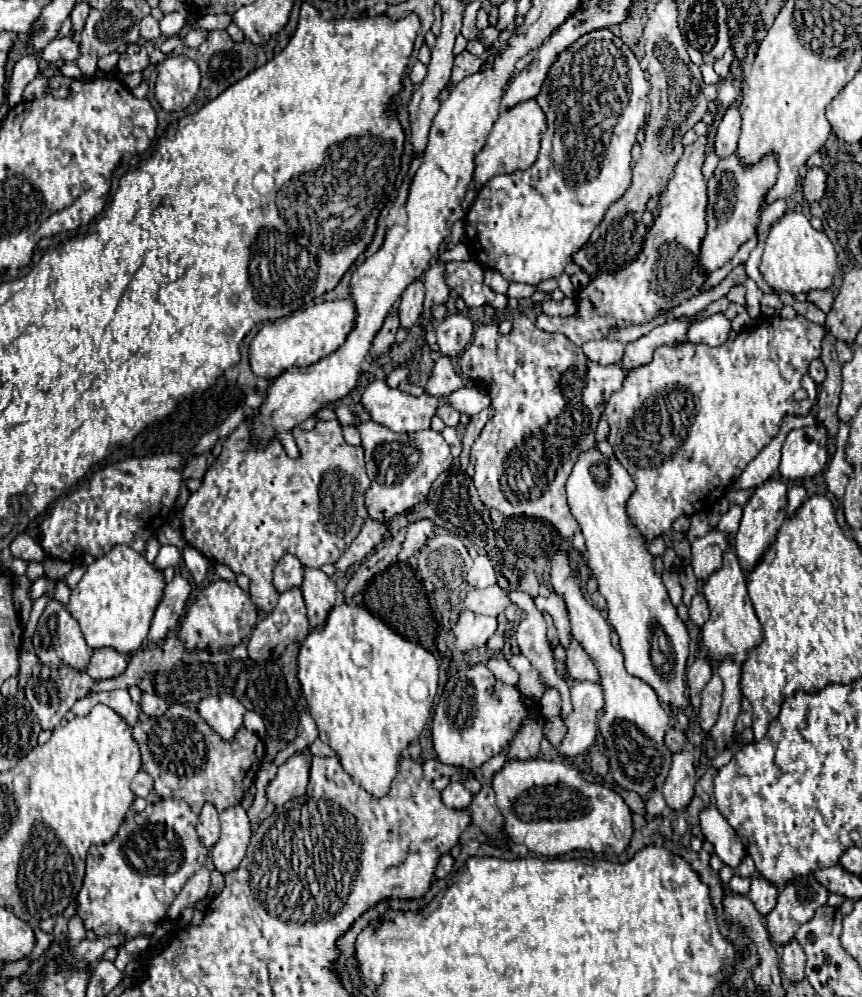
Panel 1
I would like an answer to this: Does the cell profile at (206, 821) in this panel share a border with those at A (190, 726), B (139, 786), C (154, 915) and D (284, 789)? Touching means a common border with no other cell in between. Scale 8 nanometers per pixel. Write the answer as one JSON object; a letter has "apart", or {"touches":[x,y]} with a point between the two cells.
{"A":{"touches":[213,804]},"B":"apart","C":{"touches":[198,835]},"D":"apart"}

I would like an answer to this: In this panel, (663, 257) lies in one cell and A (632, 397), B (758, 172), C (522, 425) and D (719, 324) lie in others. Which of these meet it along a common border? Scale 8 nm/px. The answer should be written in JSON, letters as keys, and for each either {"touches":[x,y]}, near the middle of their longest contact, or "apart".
{"A":"apart","B":{"touches":[706,231]},"C":{"touches":[557,332]},"D":"apart"}

